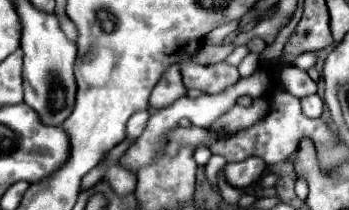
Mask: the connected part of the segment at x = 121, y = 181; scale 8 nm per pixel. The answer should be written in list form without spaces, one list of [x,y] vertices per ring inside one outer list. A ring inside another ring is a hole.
[[[119,164],[109,166],[109,170],[107,170],[107,174],[105,174],[105,180],[111,182],[111,188],[113,188],[117,194],[129,194],[131,190],[135,190],[135,184],[137,184],[135,174],[125,172]]]

